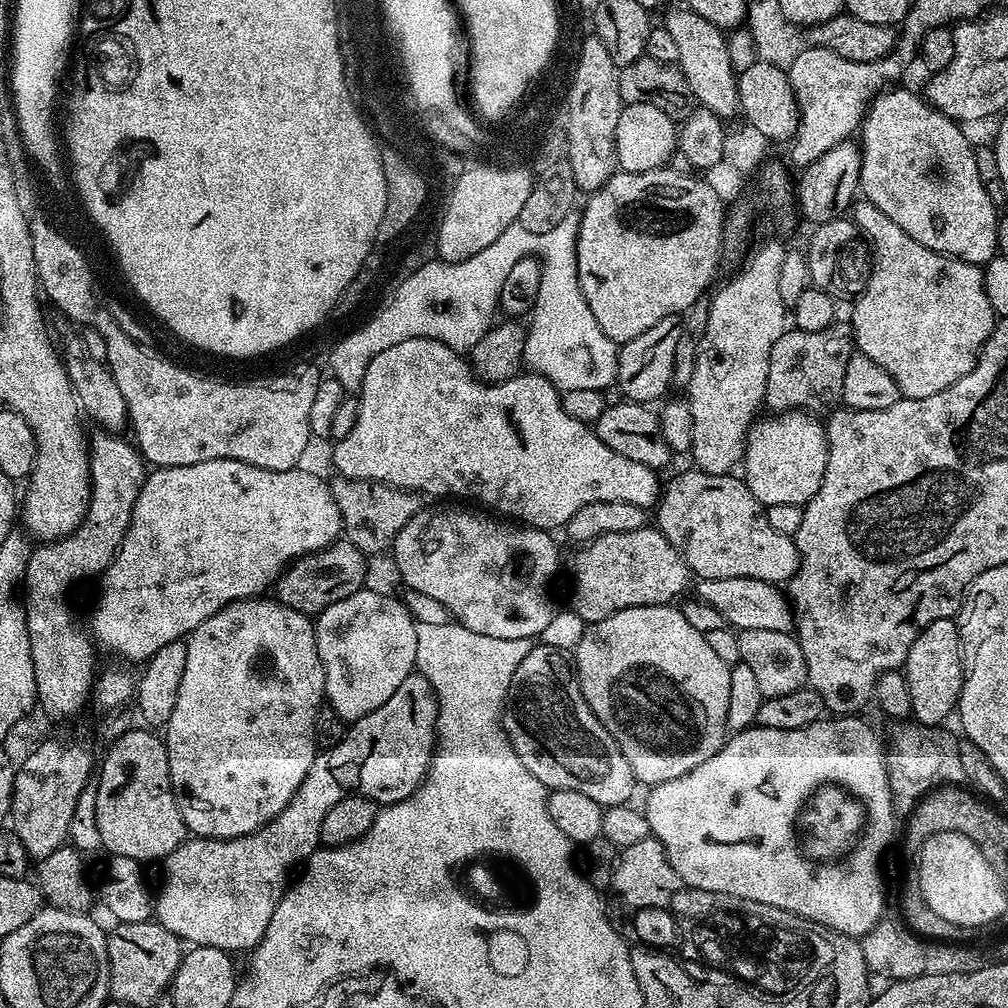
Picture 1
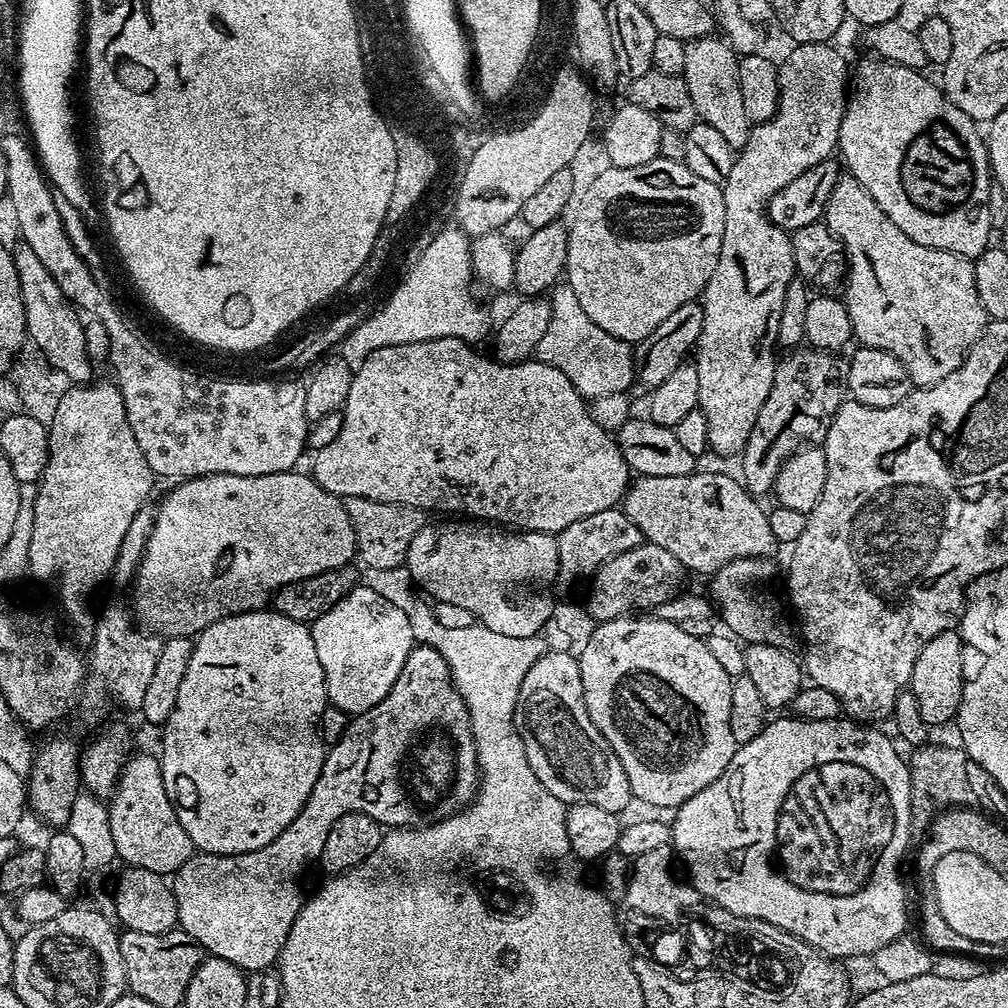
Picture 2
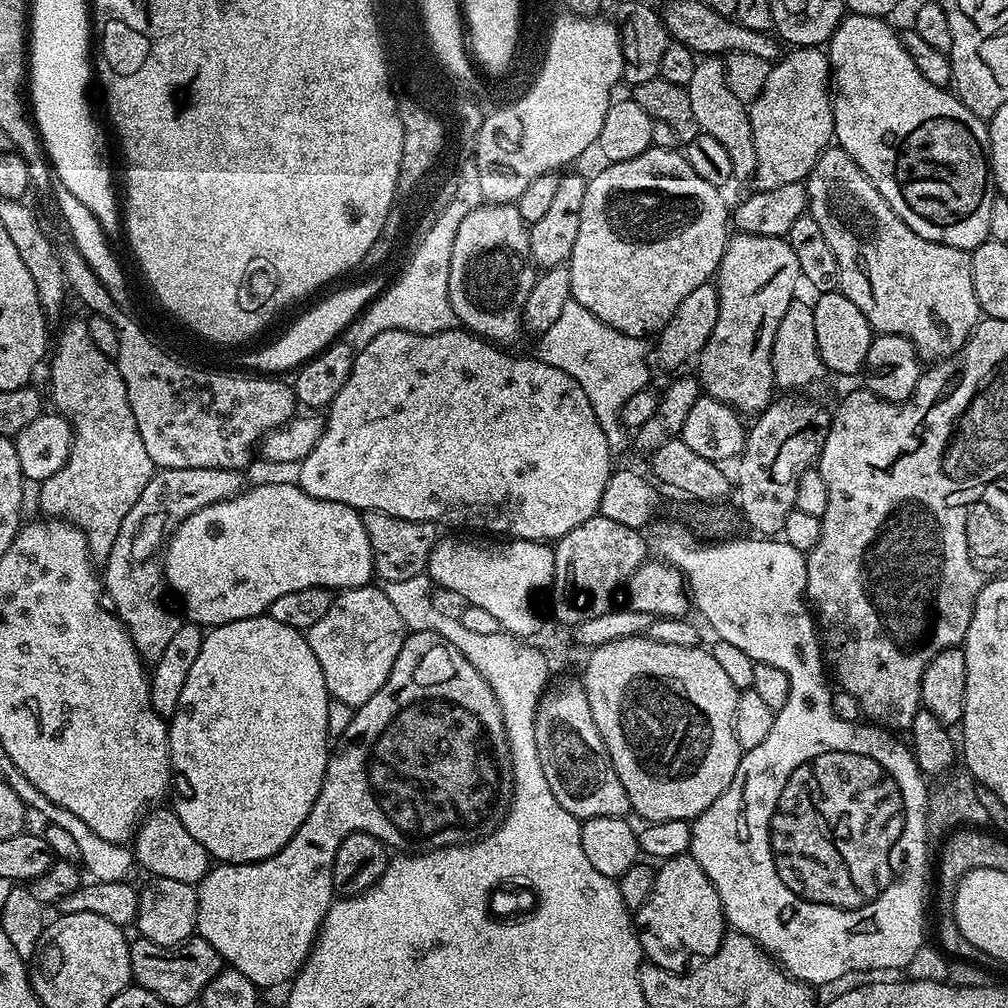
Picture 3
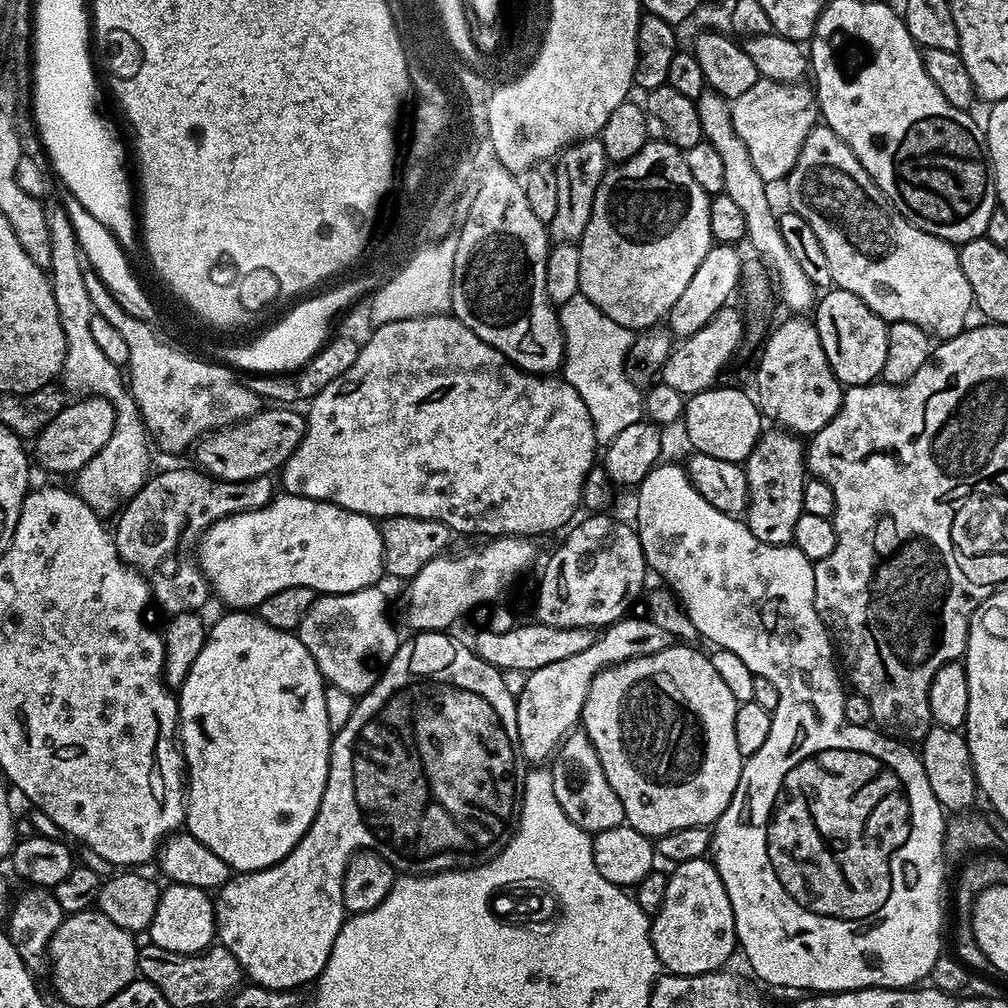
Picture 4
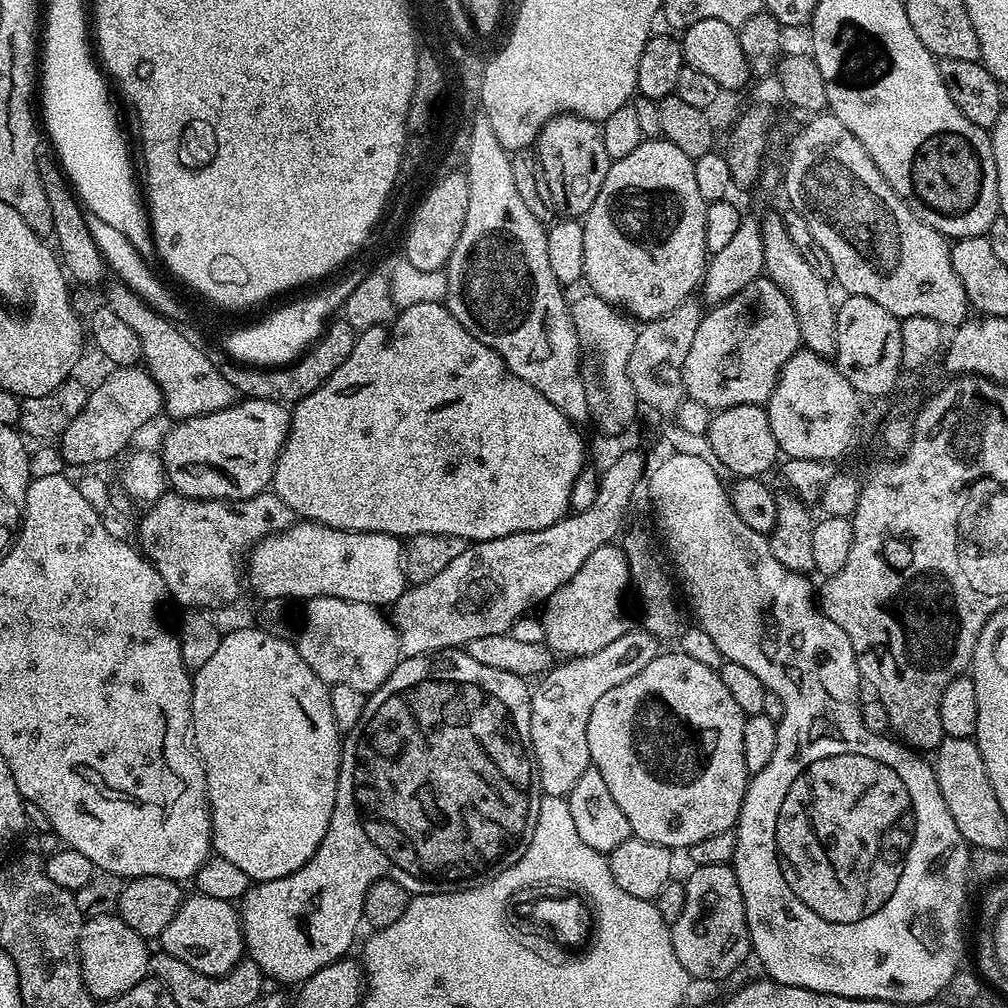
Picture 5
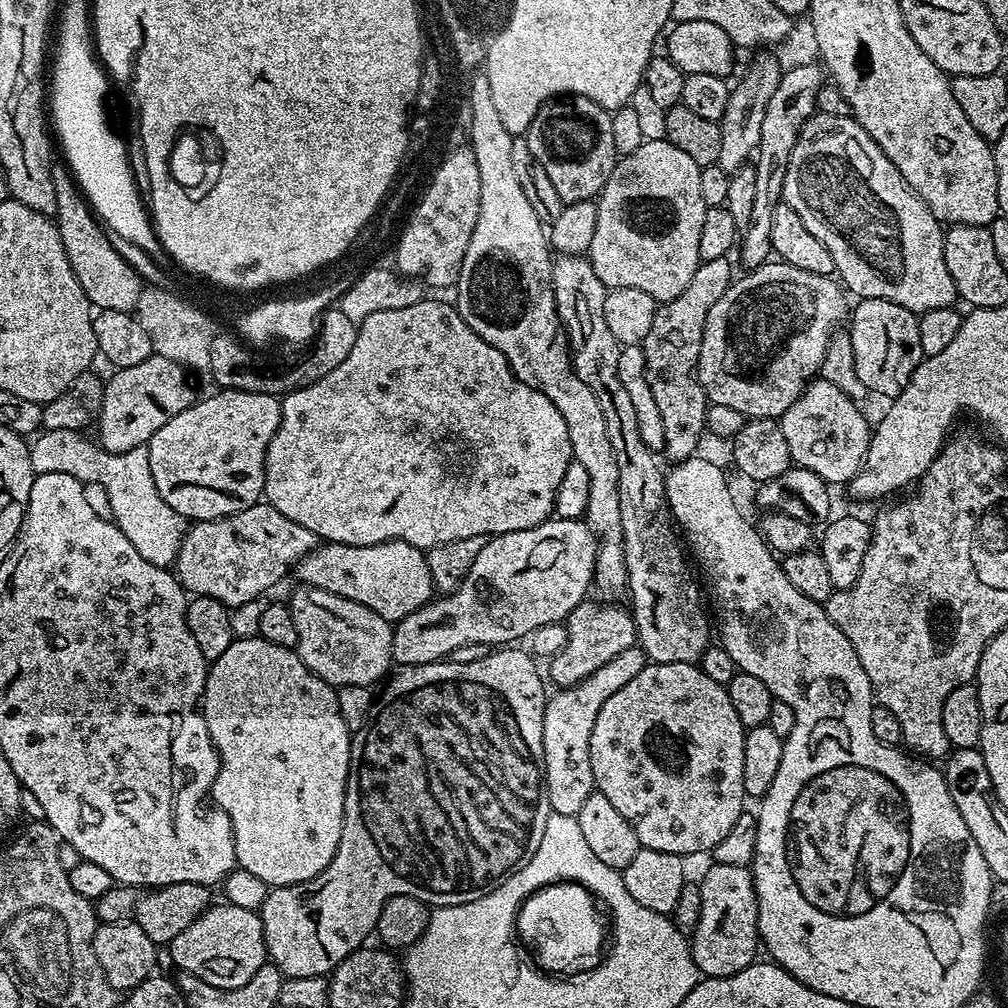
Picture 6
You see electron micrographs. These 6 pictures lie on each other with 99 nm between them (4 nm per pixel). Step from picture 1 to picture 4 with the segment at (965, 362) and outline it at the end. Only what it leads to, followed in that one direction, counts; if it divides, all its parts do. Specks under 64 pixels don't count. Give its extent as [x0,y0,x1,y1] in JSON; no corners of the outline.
[786,126,974,341]

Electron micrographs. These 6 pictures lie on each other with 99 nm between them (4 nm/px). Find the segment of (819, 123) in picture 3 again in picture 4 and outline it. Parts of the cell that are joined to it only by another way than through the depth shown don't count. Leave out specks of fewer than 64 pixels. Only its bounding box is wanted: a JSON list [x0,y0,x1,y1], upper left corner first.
[731,78,821,182]

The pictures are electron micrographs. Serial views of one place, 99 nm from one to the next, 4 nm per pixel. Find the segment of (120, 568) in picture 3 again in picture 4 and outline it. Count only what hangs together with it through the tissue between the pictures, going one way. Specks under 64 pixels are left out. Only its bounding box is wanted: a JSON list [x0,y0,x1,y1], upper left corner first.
[114,466,274,617]

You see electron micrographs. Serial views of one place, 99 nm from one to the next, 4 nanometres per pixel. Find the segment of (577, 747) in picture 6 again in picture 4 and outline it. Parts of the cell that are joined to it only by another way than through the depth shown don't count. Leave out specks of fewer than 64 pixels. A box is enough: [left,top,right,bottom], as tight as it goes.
[516,616,675,766]

